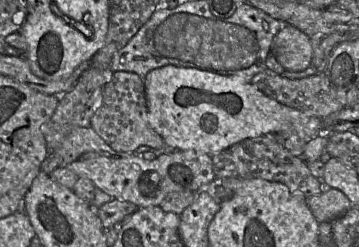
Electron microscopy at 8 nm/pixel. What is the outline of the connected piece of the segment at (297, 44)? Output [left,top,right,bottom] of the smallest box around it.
[271,25,312,72]

